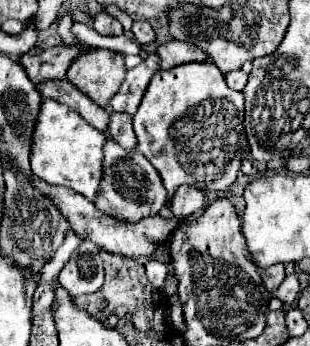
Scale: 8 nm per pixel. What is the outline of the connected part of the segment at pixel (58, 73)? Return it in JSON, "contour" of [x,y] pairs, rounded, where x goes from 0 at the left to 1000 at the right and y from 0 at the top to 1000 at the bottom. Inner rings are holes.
{"contour":[[[194,133],[194,139],[155,139],[129,156],[84,156],[58,168],[58,185],[84,202],[90,225],[110,243],[135,243],[142,231],[200,231],[213,225],[213,202],[226,197],[232,173],[265,156],[277,139],[232,139],[232,133]]]}

